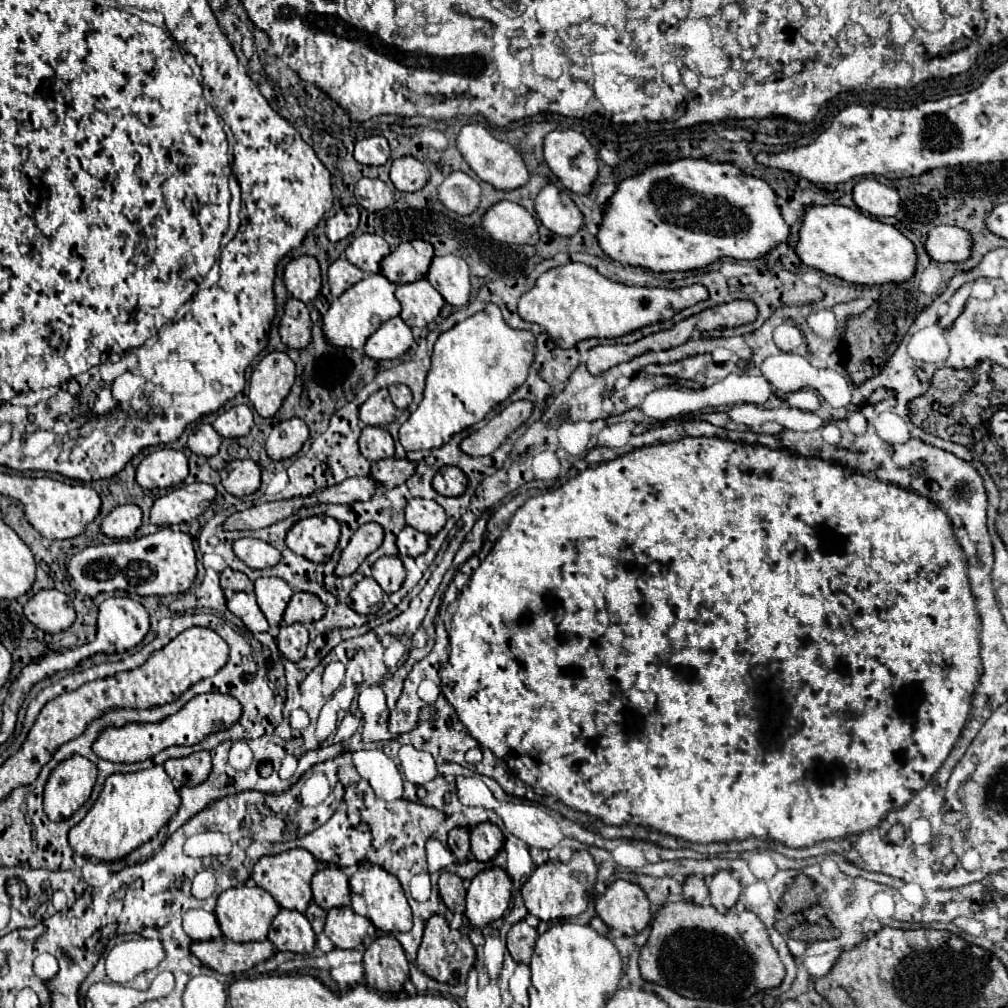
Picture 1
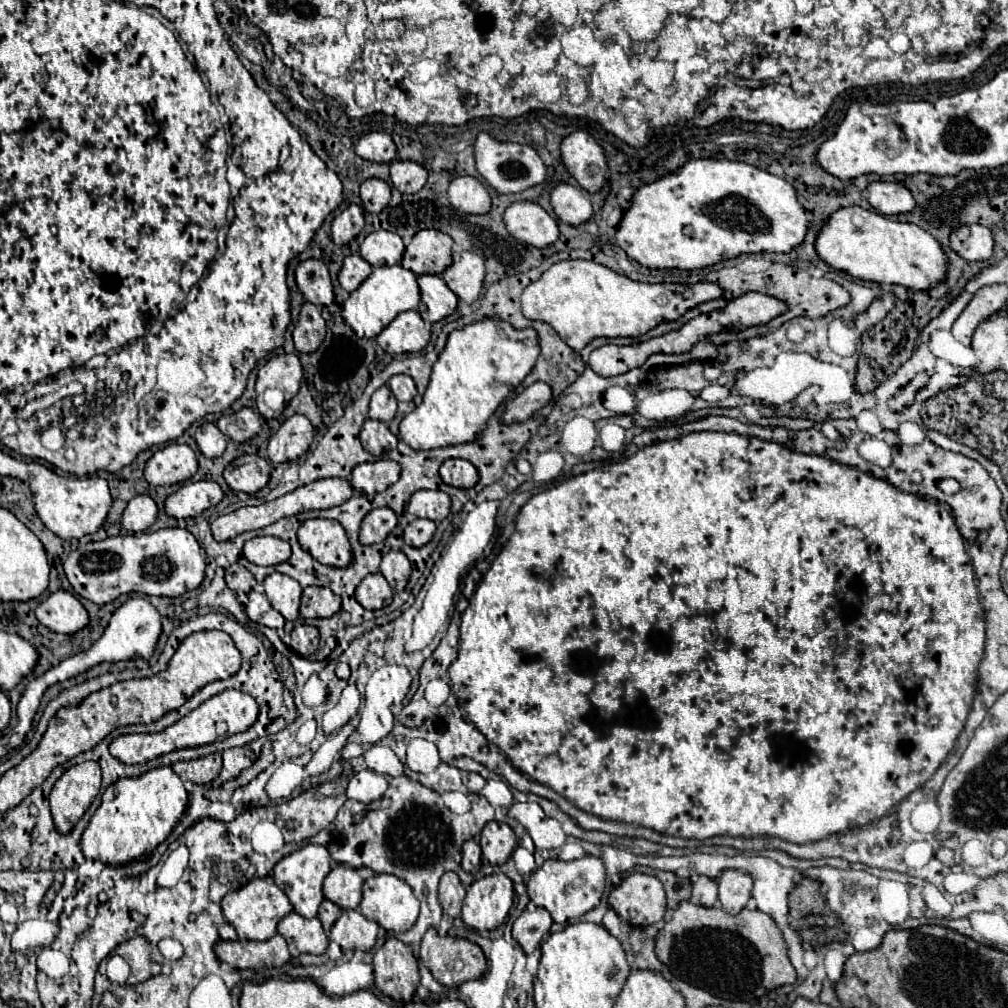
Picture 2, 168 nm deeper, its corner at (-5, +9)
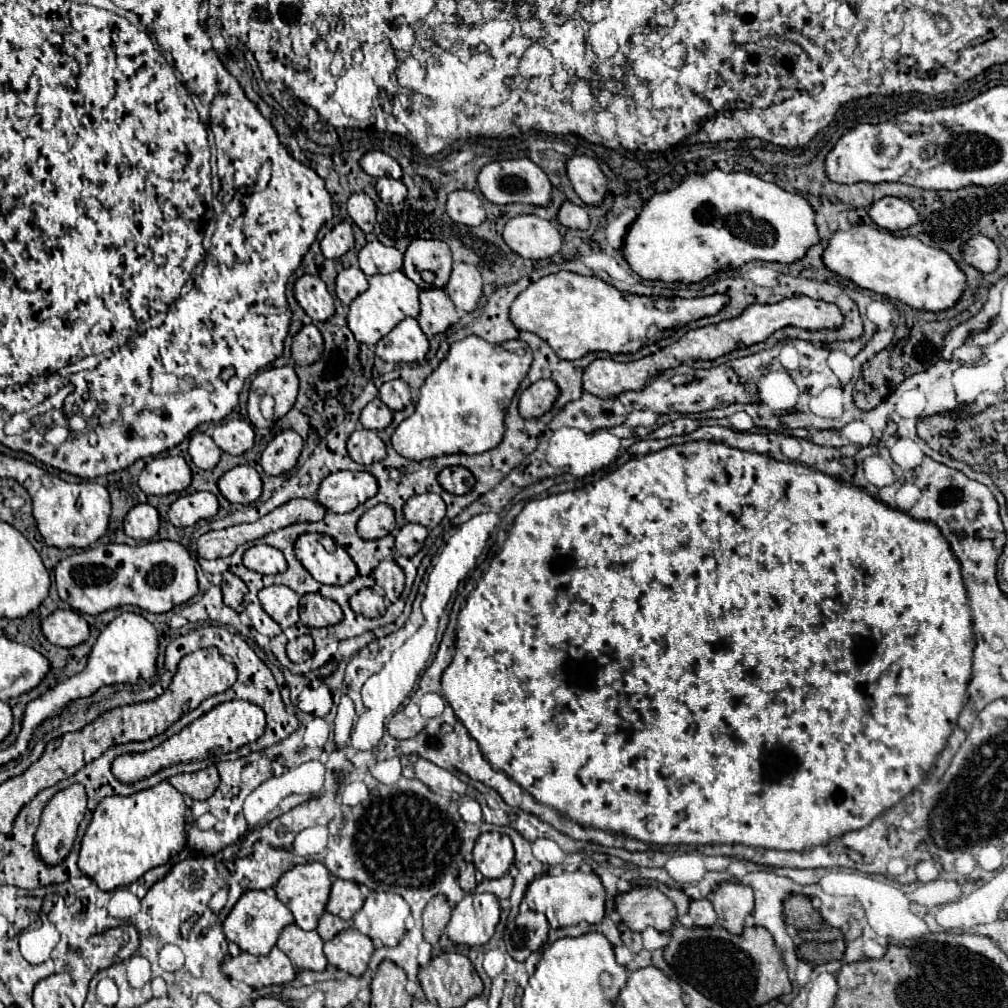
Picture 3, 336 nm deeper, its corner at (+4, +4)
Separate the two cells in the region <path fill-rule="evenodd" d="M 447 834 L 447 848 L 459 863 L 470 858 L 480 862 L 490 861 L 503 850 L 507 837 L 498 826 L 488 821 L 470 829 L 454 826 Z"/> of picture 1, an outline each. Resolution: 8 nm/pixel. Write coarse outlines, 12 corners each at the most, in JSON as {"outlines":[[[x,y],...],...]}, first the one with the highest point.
{"outlines":[[[484,821],[469,831],[471,858],[487,862],[507,835]],[[454,826],[447,848],[456,862],[470,859],[469,829]]]}

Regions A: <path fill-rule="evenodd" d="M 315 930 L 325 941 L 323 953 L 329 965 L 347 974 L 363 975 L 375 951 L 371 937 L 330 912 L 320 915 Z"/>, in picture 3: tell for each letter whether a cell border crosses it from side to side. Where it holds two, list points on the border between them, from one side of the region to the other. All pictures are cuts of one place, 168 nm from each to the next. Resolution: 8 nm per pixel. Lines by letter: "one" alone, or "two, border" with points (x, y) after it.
A: two, border (352, 925), (340, 930), (325, 941)

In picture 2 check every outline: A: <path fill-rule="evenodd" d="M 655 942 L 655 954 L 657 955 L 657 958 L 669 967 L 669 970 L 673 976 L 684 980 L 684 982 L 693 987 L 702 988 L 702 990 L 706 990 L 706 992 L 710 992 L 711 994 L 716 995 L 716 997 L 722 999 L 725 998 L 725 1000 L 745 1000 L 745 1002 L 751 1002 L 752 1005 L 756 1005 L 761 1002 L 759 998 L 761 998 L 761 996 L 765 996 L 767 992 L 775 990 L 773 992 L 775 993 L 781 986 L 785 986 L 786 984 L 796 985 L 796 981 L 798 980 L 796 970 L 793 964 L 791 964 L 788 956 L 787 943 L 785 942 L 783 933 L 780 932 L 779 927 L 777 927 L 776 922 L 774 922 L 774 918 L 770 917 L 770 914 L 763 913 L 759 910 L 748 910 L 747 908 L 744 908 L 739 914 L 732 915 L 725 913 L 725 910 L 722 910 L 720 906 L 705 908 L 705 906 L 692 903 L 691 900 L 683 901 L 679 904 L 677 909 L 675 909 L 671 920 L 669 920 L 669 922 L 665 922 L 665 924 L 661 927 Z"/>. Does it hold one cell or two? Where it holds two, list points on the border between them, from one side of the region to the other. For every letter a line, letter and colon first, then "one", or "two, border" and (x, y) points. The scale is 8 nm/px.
A: one

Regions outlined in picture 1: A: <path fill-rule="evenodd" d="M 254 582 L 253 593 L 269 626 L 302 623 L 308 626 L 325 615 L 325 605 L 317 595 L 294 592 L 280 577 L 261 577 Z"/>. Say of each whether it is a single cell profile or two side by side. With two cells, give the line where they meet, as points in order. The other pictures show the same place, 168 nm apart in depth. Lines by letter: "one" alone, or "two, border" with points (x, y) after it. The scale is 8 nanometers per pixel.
A: two, border (294, 592), (288, 599), (283, 611), (280, 620), (281, 625)

